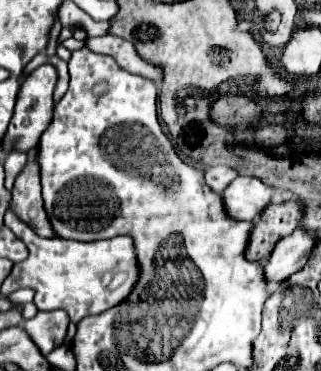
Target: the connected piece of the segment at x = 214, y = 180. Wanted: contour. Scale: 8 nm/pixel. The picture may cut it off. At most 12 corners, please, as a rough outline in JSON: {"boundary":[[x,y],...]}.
{"boundary":[[229,166],[205,170],[205,182],[221,194],[237,172]]}

